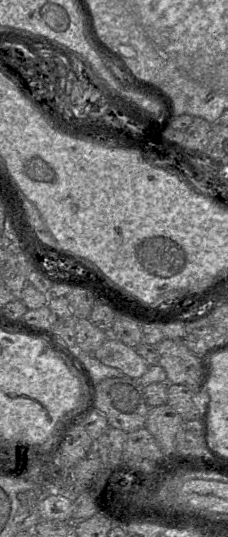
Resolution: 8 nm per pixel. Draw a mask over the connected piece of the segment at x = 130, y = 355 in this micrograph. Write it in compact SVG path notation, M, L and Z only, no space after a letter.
M110 335L93 353L93 356L104 365L119 369L125 376L132 379L139 379L149 367L134 348Z

